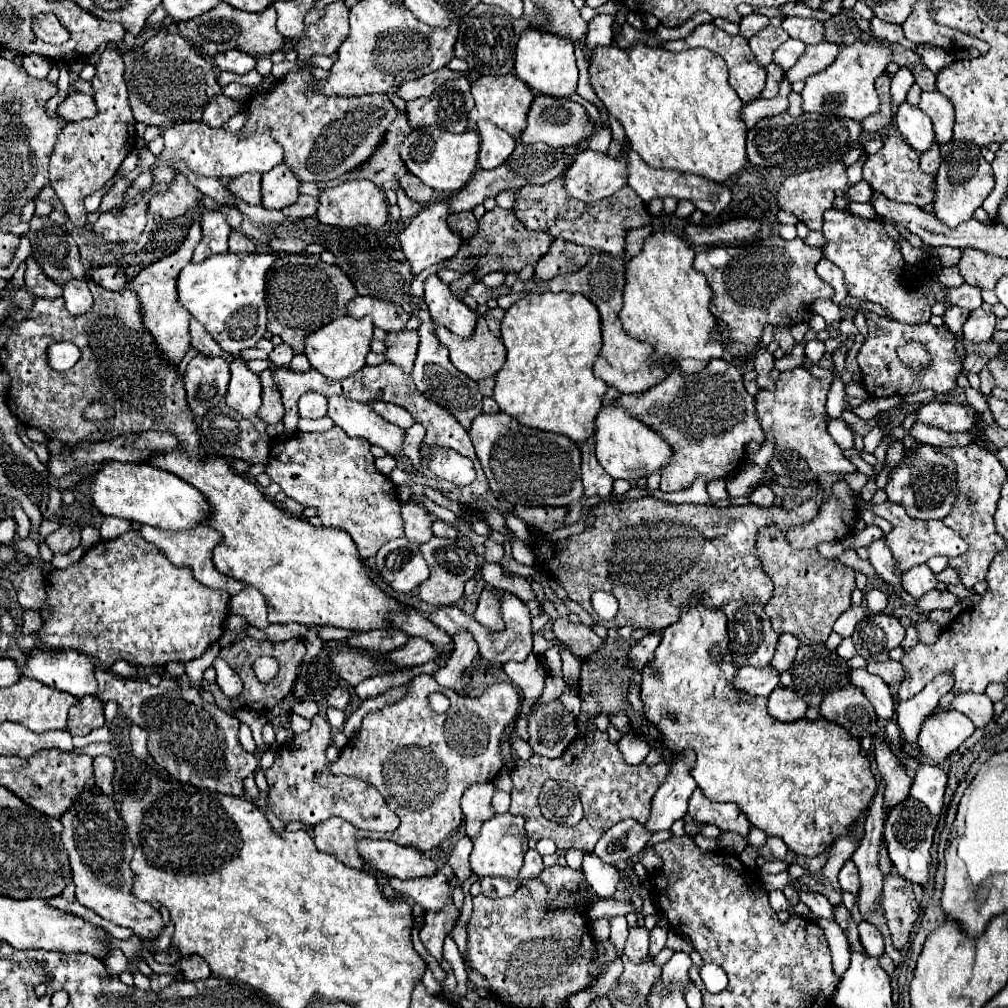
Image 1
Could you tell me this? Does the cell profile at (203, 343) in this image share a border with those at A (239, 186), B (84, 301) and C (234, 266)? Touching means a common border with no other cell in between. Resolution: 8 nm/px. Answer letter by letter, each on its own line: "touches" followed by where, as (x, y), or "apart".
A: apart
B: apart
C: touches (213, 338)

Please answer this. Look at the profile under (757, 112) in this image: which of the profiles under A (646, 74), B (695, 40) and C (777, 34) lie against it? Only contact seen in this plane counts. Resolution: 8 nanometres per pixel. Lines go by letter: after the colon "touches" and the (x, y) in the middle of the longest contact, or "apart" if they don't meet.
A: touches (742, 120)
B: touches (751, 100)
C: apart

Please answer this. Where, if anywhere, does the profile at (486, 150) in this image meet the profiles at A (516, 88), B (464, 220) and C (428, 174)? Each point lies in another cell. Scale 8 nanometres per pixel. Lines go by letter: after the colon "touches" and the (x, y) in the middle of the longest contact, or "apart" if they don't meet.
A: touches (498, 126)
B: apart
C: touches (478, 149)

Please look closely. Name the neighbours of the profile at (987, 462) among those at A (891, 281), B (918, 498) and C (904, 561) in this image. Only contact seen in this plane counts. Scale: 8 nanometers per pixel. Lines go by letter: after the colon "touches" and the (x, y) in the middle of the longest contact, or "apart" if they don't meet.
A: apart
B: touches (956, 477)
C: touches (960, 536)

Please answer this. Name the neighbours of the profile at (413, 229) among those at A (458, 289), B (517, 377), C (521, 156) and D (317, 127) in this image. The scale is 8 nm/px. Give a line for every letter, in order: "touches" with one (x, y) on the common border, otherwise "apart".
A: apart
B: apart
C: touches (447, 205)
D: apart

